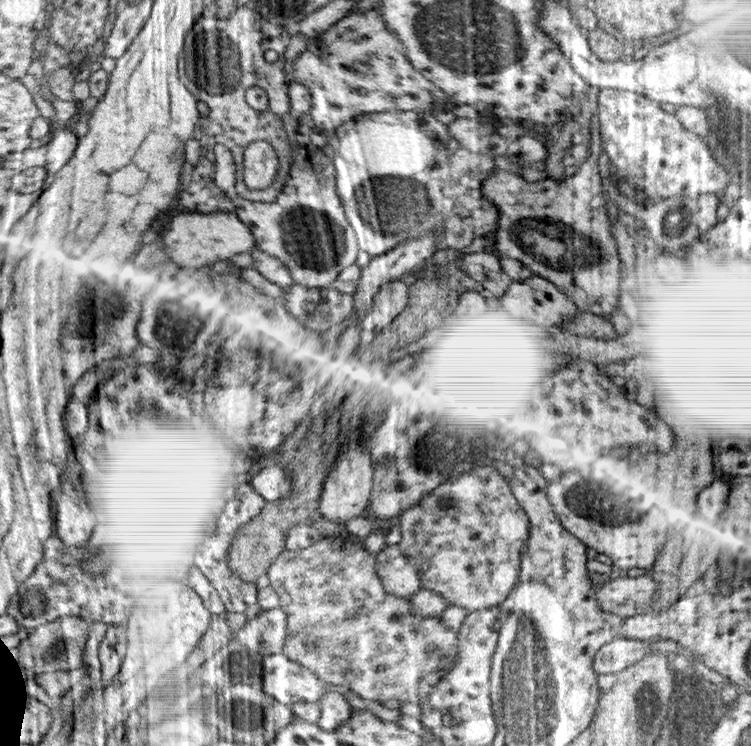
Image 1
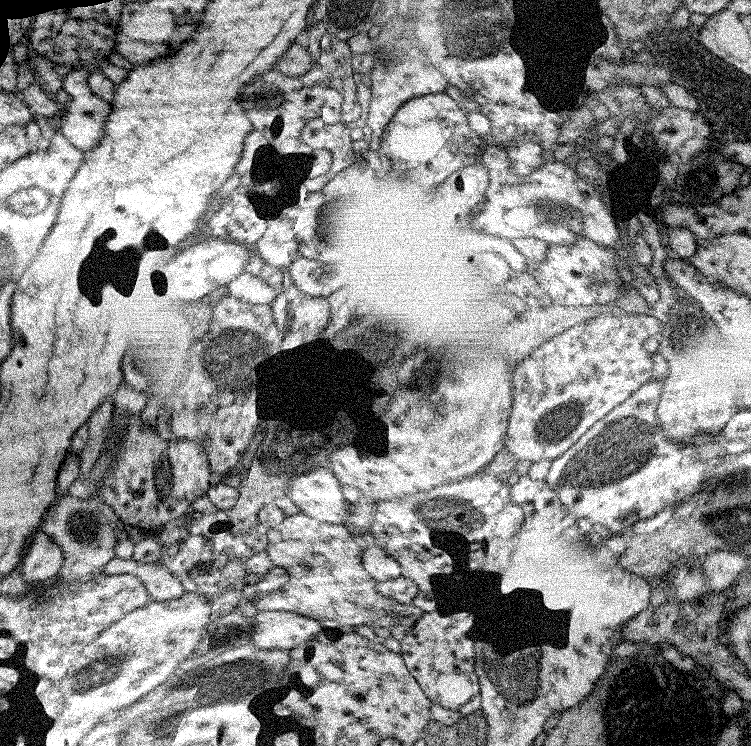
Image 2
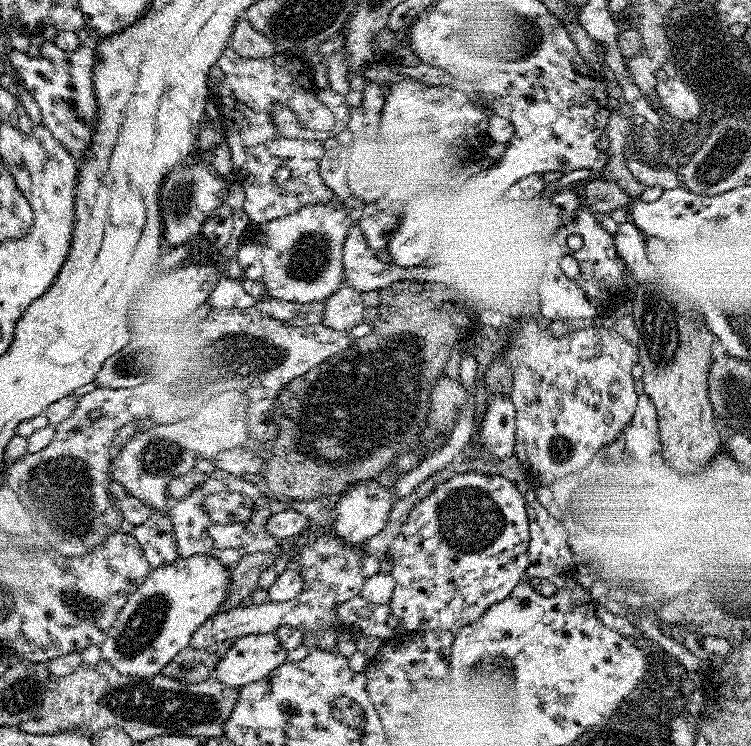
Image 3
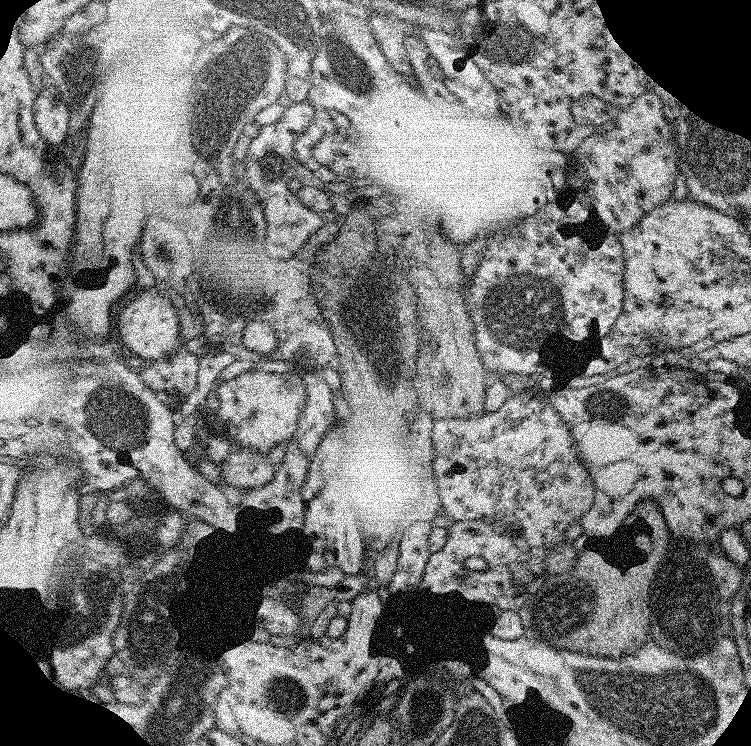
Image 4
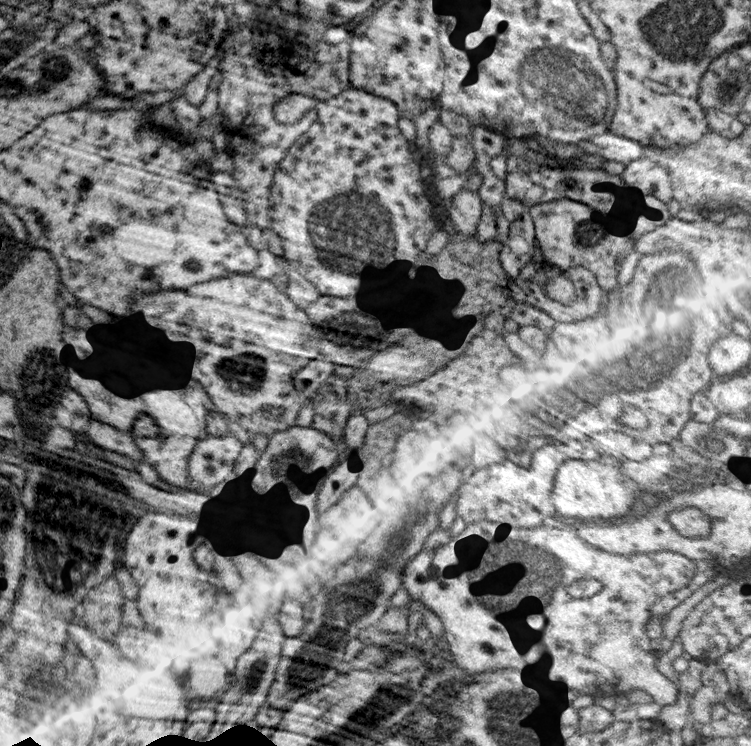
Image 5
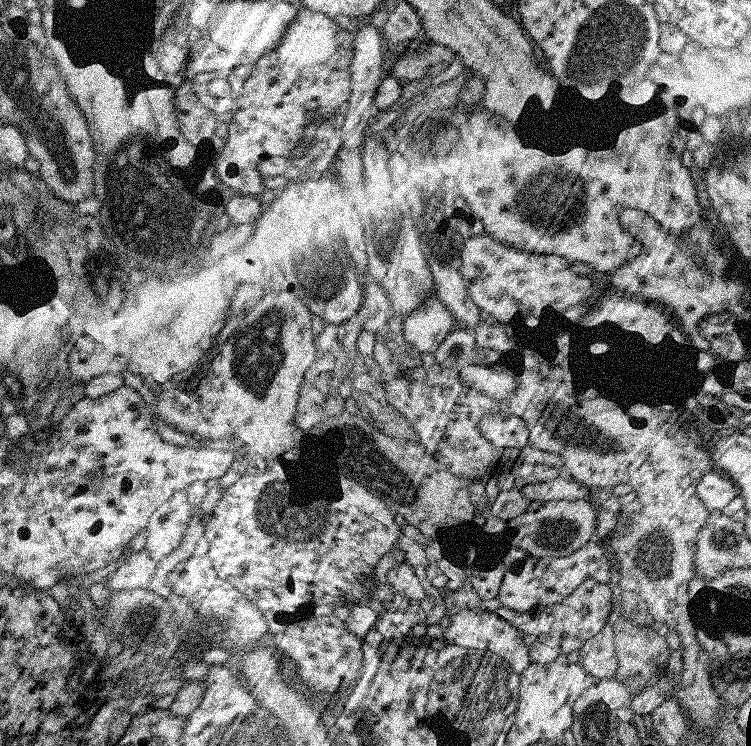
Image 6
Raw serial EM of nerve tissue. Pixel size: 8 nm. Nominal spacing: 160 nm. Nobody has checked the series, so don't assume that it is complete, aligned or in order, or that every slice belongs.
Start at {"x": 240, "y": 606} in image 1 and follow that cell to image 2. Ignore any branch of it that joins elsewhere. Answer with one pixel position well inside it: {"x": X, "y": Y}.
{"x": 204, "y": 565}

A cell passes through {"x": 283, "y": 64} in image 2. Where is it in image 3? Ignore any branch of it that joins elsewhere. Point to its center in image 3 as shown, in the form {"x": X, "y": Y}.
{"x": 249, "y": 43}

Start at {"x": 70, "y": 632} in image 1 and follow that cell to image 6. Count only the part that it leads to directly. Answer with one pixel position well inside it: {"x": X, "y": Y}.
{"x": 736, "y": 676}

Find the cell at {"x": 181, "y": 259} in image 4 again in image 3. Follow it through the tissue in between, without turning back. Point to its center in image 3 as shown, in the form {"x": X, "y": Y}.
{"x": 145, "y": 357}

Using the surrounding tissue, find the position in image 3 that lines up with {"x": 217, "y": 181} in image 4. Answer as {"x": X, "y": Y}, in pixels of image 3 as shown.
{"x": 118, "y": 432}

